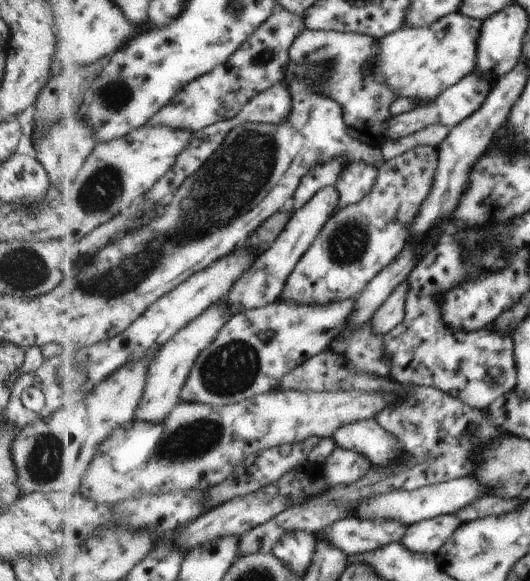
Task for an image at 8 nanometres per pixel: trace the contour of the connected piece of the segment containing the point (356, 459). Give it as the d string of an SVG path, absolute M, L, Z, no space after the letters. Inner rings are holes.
M341 446L334 448L323 465L324 476L330 481L331 487L355 483L363 479L372 468L366 455Z

